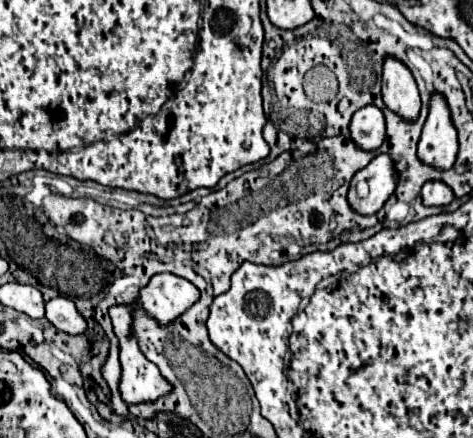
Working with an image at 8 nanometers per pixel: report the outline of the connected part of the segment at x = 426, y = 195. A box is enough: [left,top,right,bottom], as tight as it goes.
[419,182,453,206]

